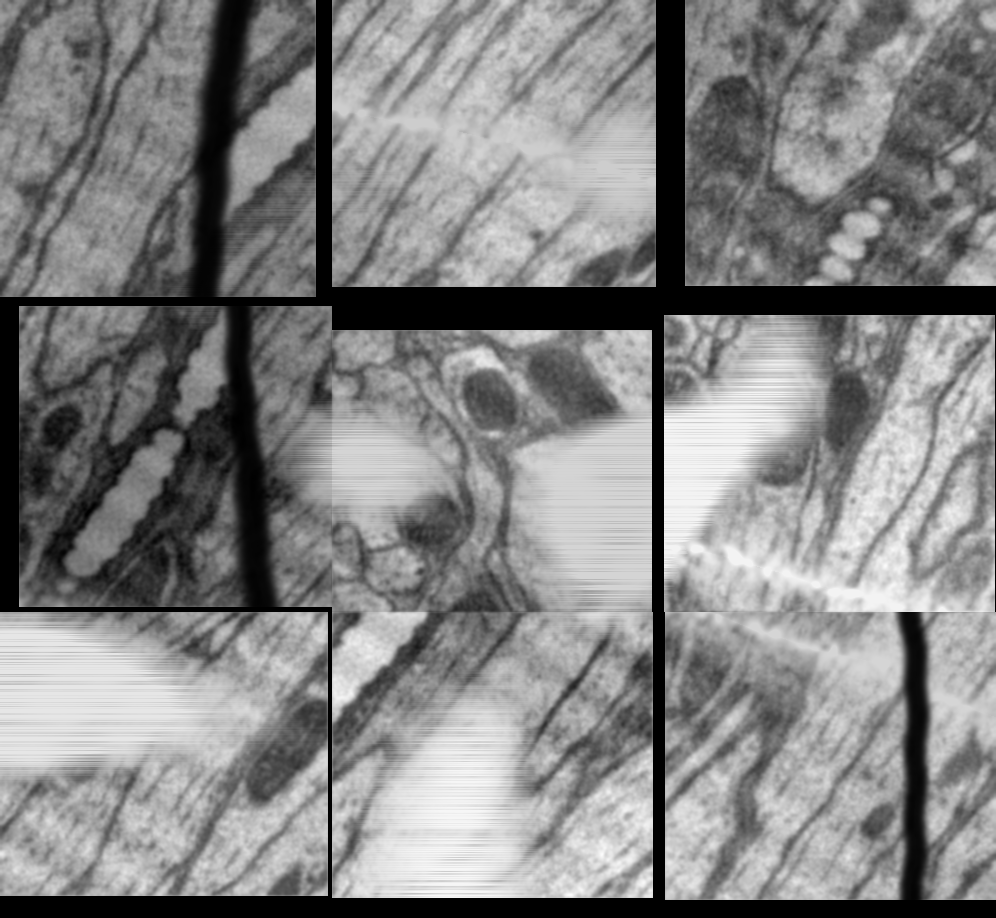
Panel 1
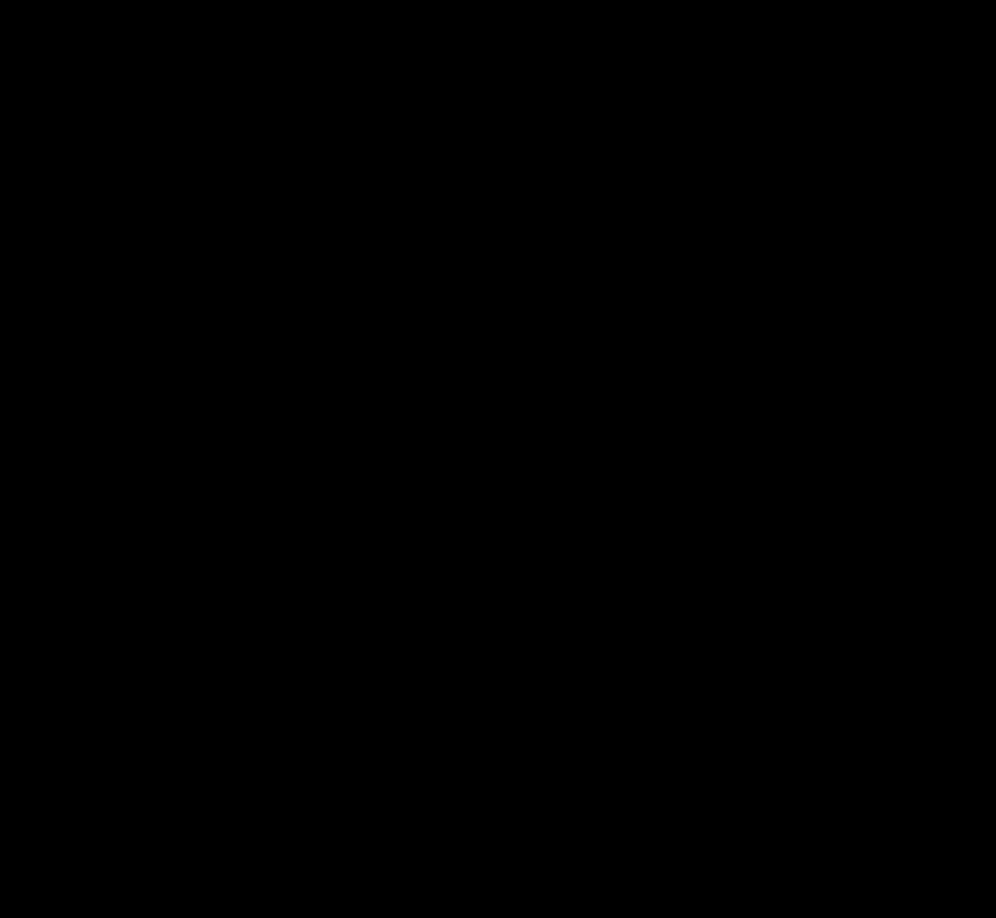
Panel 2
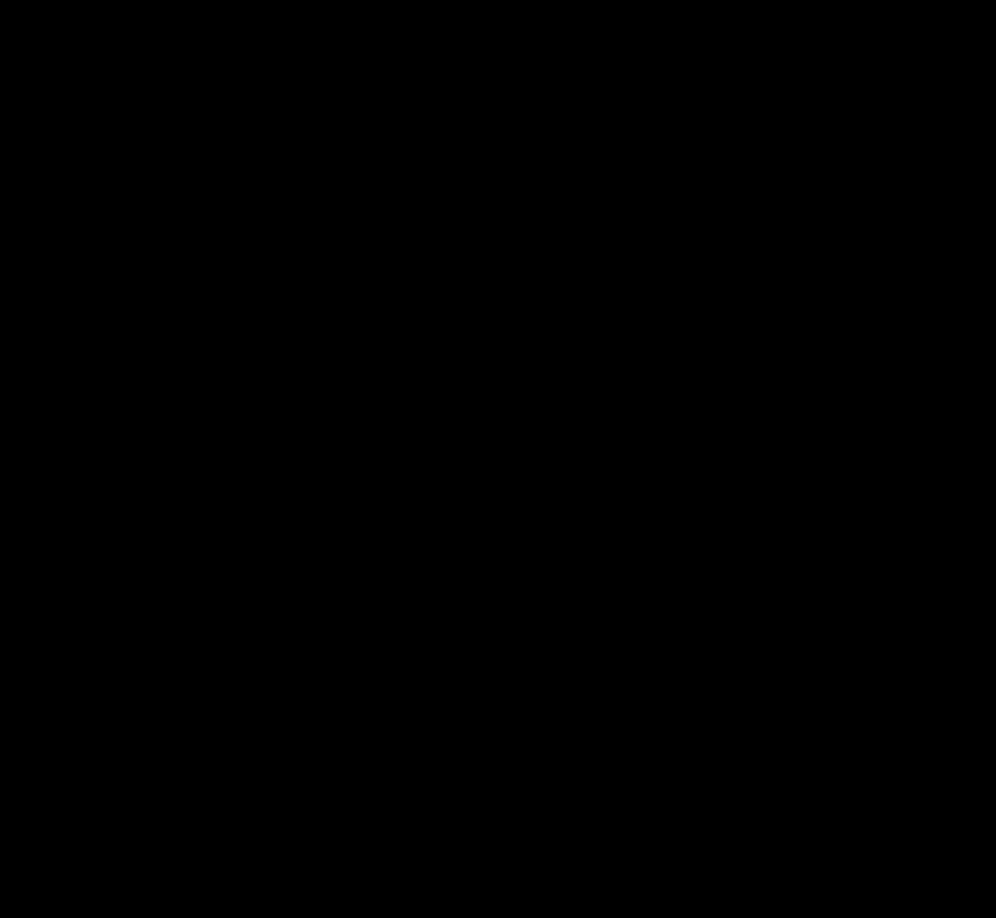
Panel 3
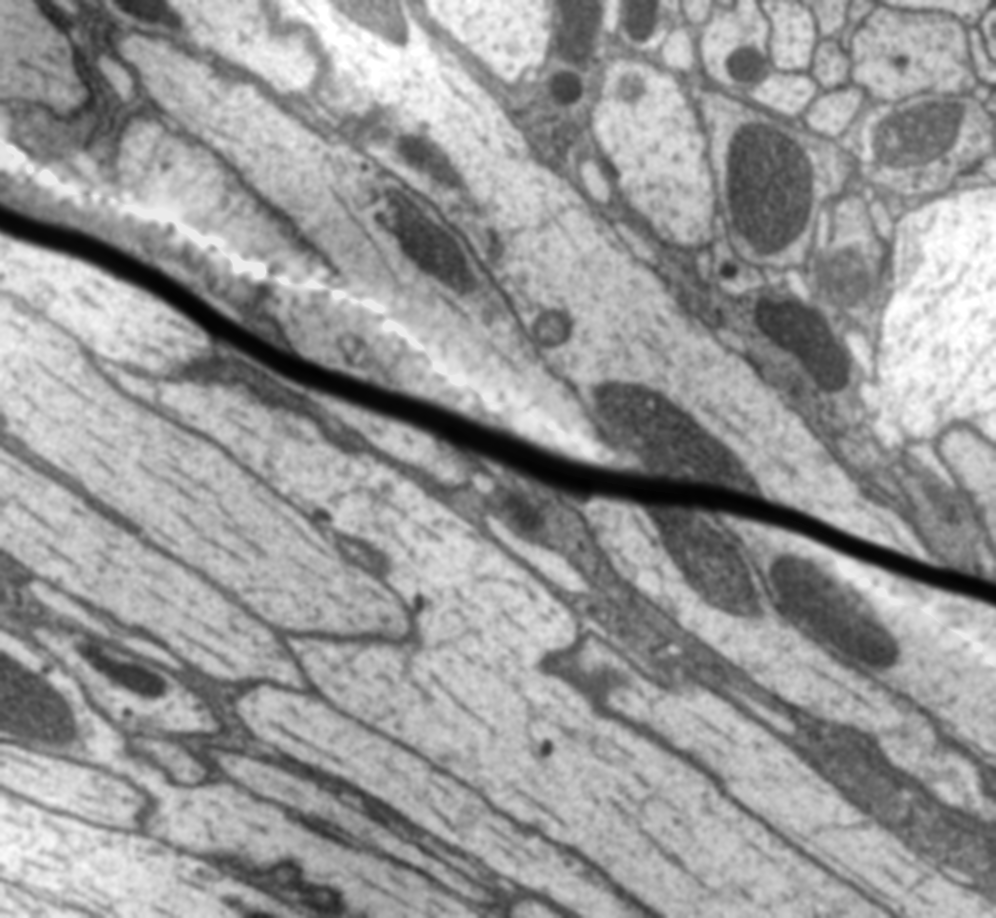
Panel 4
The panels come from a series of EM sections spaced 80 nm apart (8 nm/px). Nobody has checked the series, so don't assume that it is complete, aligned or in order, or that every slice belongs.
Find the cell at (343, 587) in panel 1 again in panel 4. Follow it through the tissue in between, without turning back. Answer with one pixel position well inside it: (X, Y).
(833, 110)

